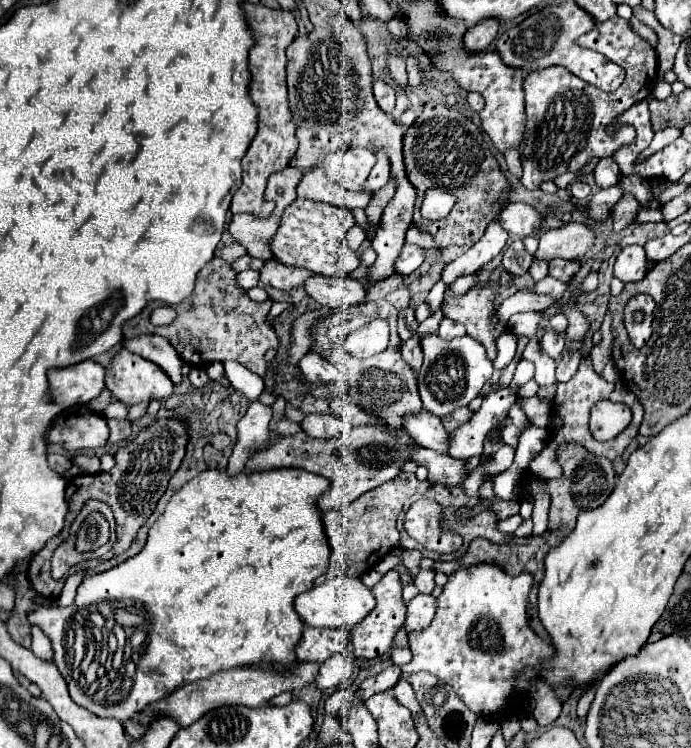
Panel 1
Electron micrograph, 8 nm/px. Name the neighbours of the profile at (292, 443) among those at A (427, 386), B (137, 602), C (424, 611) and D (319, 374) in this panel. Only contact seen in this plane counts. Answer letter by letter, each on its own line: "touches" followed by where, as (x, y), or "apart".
A: apart
B: touches (300, 469)
C: apart
D: apart

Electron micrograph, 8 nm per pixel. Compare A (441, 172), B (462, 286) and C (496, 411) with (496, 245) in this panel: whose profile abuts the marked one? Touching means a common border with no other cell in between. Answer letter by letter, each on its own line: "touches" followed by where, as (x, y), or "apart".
A: touches (483, 235)
B: touches (460, 277)
C: apart

